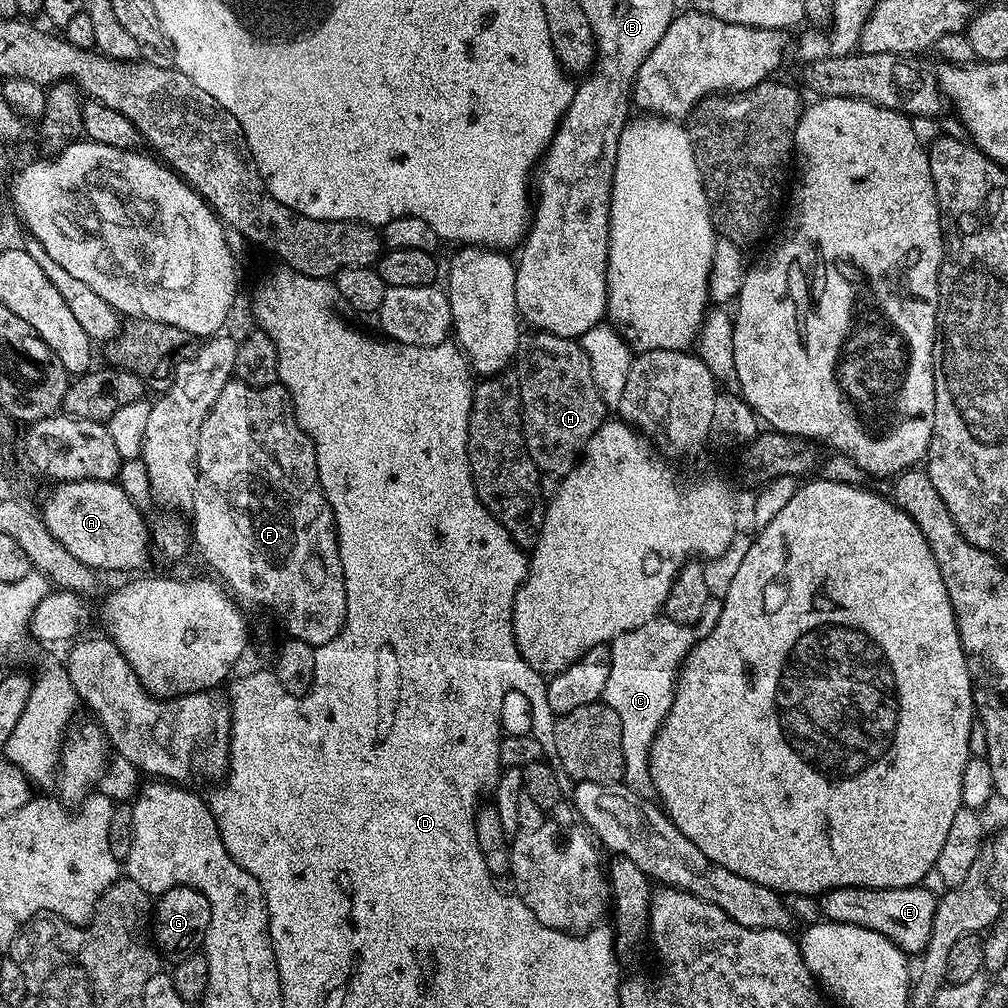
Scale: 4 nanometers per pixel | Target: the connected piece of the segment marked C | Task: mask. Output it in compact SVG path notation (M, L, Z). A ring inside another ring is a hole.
M708 599L706 610L702 610L694 624L679 624L669 616L657 614L642 626L611 641L610 676L606 678L602 700L622 722L622 754L628 752L628 748L640 748L640 764L636 764L636 752L632 752L632 764L624 764L622 777L623 783L635 792L644 794L652 787L650 774L644 776L644 756L650 758L650 746L672 705L680 665L688 657L688 651L714 630L723 605L723 599Z

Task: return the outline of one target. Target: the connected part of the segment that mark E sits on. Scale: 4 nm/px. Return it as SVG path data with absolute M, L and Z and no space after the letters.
M928 886L915 888L831 888L819 897L818 903L824 911L823 919L834 924L853 924L881 932L890 942L894 942L906 954L923 953L926 942L930 942L930 932L934 926L937 893L932 893Z

